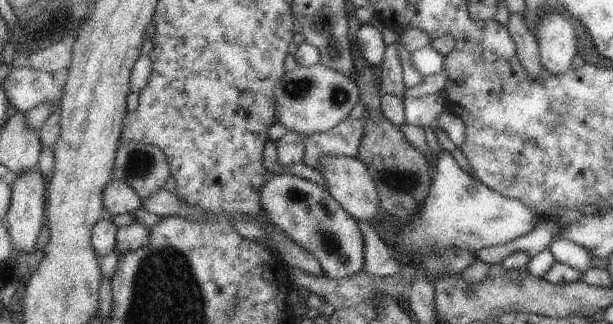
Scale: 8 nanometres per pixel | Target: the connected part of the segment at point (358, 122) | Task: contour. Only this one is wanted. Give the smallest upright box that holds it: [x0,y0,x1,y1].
[303,101,368,169]

